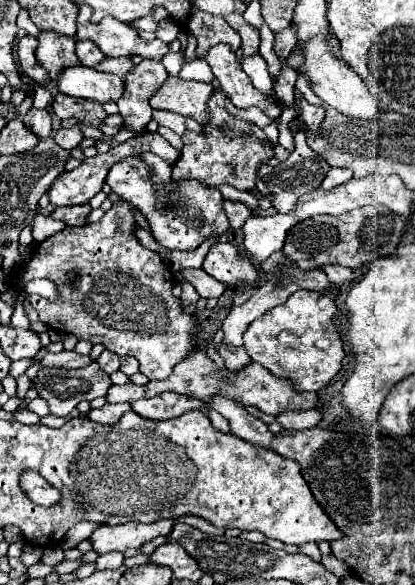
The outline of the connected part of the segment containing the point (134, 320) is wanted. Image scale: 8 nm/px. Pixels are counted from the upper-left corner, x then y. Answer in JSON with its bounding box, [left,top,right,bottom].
[17,202,199,380]

